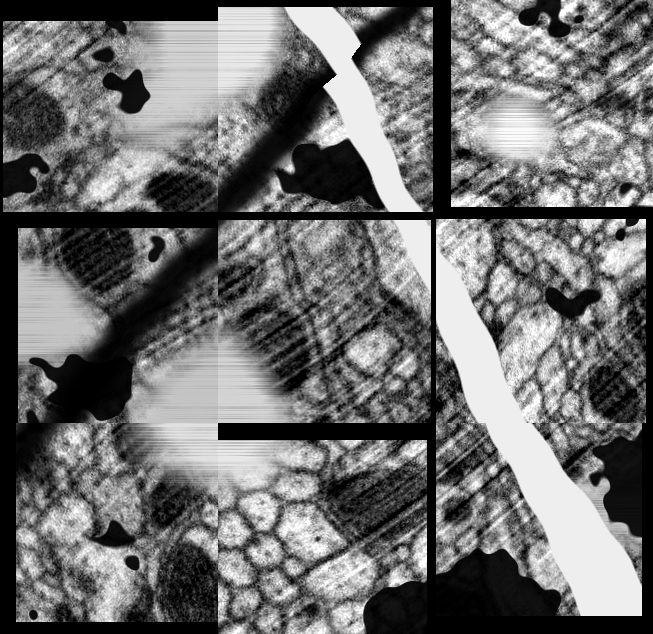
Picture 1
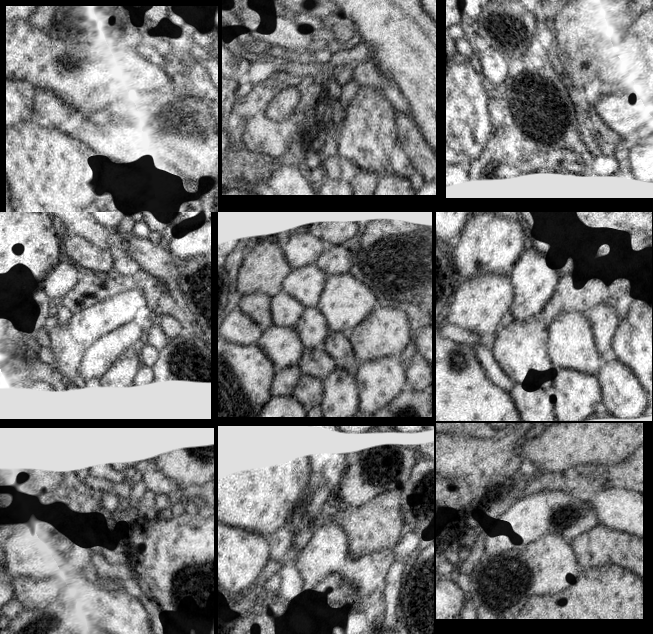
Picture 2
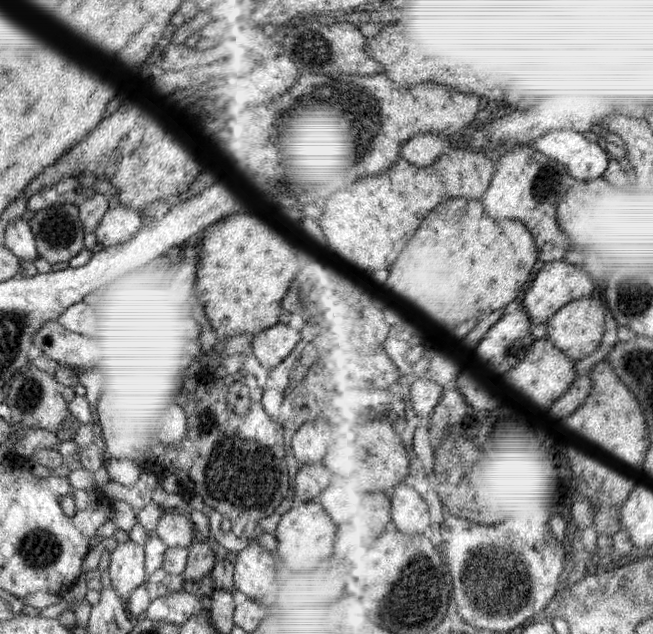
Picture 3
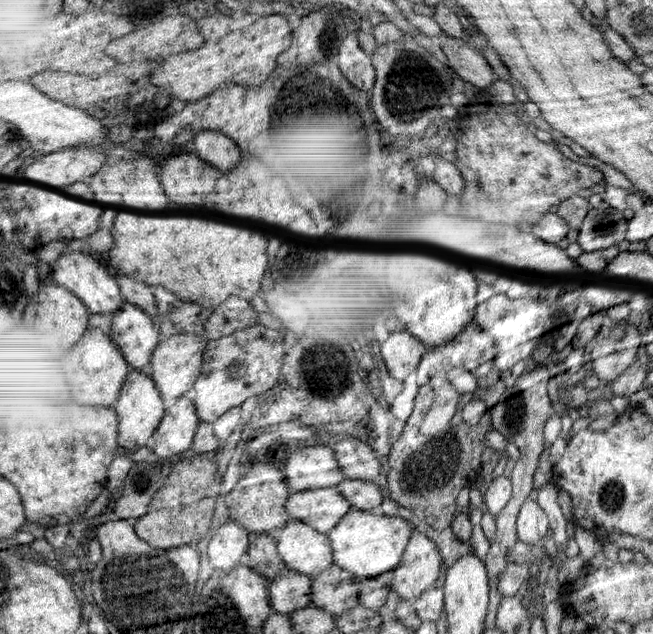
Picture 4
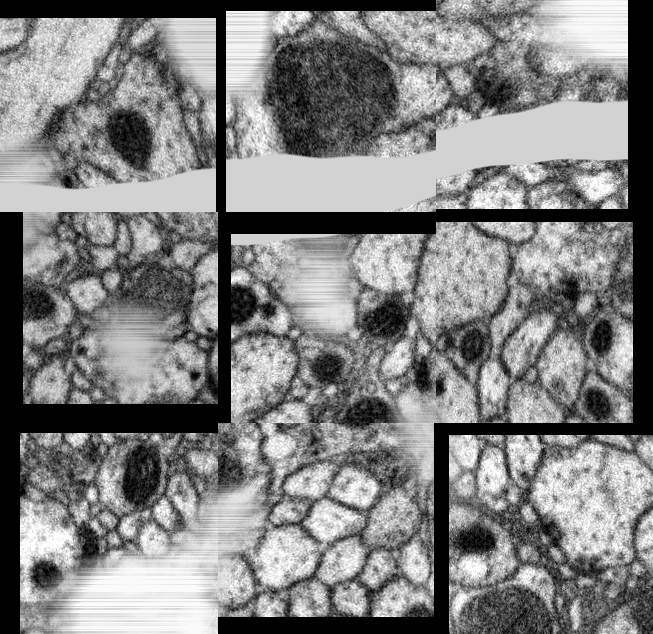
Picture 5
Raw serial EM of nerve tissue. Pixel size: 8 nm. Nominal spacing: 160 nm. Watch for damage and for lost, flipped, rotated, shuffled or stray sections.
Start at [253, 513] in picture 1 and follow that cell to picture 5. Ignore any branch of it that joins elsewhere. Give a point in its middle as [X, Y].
[330, 521]

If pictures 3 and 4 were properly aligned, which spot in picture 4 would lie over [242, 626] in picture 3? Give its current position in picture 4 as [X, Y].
[429, 612]

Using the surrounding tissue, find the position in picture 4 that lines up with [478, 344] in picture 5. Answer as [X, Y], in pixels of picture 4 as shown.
[157, 303]

